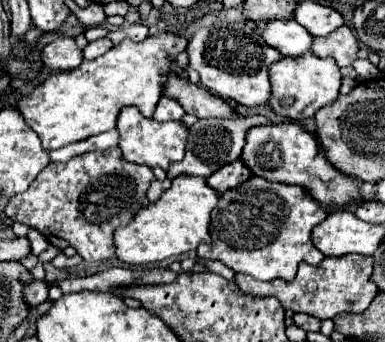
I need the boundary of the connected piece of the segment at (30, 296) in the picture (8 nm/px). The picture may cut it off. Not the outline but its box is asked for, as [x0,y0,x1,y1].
[24,280,50,306]

